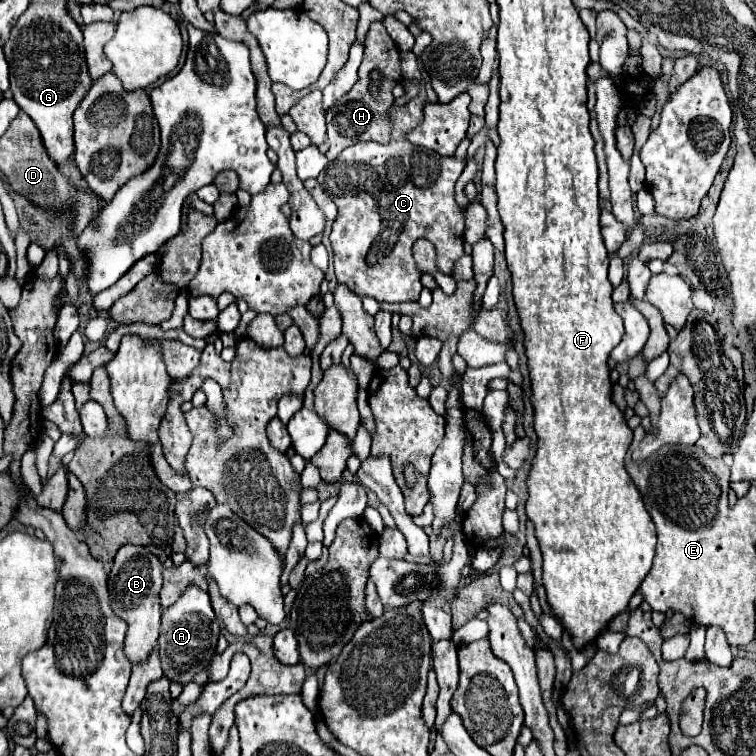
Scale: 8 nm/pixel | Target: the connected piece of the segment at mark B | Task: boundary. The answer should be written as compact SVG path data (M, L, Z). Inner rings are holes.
M123 545L117 555L113 569L109 573L109 595L111 595L111 609L113 613L129 625L125 637L125 653L131 663L143 663L151 655L157 645L159 627L161 627L161 573L163 563L147 549L135 545Z

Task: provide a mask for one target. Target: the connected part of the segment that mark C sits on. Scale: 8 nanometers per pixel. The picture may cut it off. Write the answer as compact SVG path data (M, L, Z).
M425 89L403 107L391 107L391 141L387 145L373 141L359 141L353 147L343 149L343 153L325 167L323 183L331 199L335 201L339 213L331 229L331 247L333 247L333 265L339 283L345 283L355 295L367 295L383 303L401 303L417 301L421 293L421 273L413 259L413 243L417 239L429 237L435 245L437 269L441 273L451 273L455 261L463 255L463 229L465 229L465 211L455 203L453 187L459 179L465 163L455 157L441 157L439 153L423 147L415 147L405 139L405 133L415 129L423 121Z

